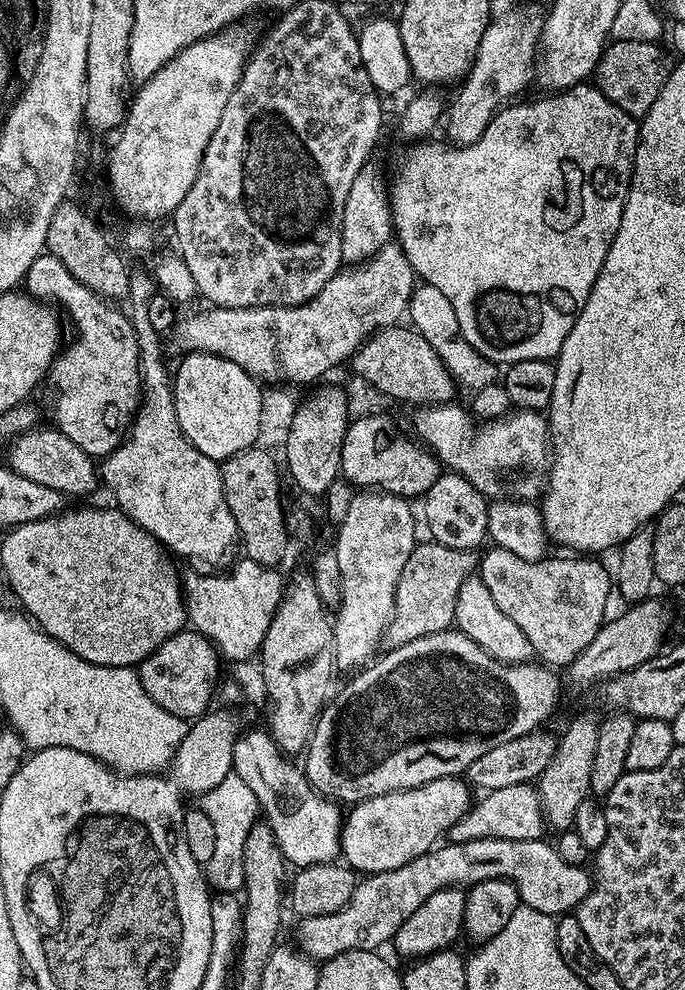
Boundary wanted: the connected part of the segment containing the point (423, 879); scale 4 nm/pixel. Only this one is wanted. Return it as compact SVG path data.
M478 838L470 842L451 842L441 843L432 851L406 862L406 866L398 866L398 870L386 870L385 872L374 872L365 875L359 881L350 898L350 902L342 910L334 914L322 914L321 916L306 916L299 921L300 925L296 928L295 947L299 948L304 955L311 957L312 960L323 962L334 958L343 952L350 950L366 950L374 952L383 949L383 944L395 941L398 926L430 898L430 894L438 894L438 890L447 888L464 888L478 882L486 882L490 878L502 878L509 880L520 895L520 902L523 907L533 908L542 914L559 918L575 910L582 898L590 894L594 880L587 867L571 864L558 854L555 843L547 839L538 840L511 840L510 838Z

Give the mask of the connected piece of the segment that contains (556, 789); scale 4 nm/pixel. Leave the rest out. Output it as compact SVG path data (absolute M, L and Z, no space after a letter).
M576 716L564 728L564 733L559 733L556 742L556 753L552 761L546 766L546 770L538 778L538 791L540 793L540 805L544 811L544 823L549 829L553 828L553 833L559 834L569 831L573 827L576 811L583 800L589 799L592 787L590 778L592 777L592 767L594 758L598 754L598 730L600 720L592 716Z

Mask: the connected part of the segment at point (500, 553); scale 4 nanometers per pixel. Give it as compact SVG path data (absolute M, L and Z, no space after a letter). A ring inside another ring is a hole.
M495 546L489 549L485 556L479 557L478 575L486 582L498 610L507 614L518 625L518 630L526 634L533 653L545 665L572 664L574 658L594 642L594 634L598 634L600 625L605 623L604 607L608 604L608 595L614 592L609 569L607 572L596 561L599 559L577 558L572 554L527 560L510 554L510 550Z

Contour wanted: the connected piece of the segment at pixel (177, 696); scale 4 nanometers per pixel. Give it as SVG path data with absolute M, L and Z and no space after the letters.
M185 630L166 638L158 650L154 650L138 665L138 671L142 690L146 690L146 694L150 694L150 698L162 706L162 710L182 721L192 722L213 707L212 699L216 692L218 696L218 685L221 683L220 664L220 653L201 632Z

